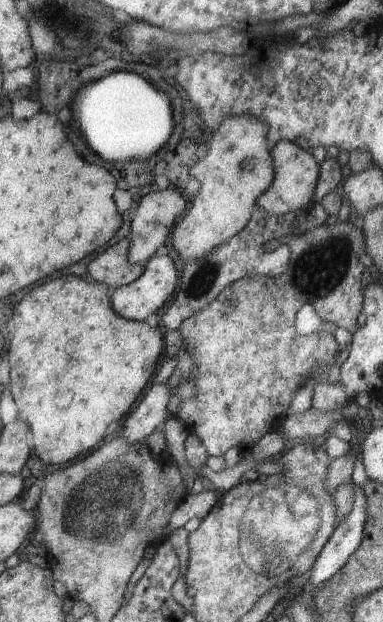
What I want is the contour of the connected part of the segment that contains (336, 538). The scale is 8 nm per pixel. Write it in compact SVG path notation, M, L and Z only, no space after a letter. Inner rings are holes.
M354 486L352 507L342 521L334 526L333 532L316 556L307 576L307 587L315 588L335 574L358 547L366 519L365 503L364 492Z

